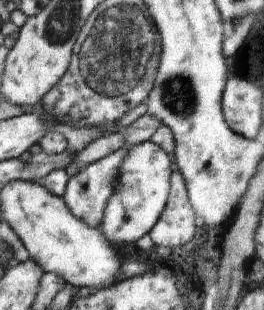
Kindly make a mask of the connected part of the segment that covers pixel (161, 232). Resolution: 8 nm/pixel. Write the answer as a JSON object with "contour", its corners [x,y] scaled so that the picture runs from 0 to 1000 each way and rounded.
{"contour":[[[655,552],[644,571],[636,655],[629,655],[606,706],[591,713],[591,726],[561,752],[583,784],[583,800],[606,790],[614,797],[689,797],[689,790],[705,790],[742,752],[742,719],[735,716],[742,713],[742,697],[720,648],[712,648],[697,574],[678,552]]]}

